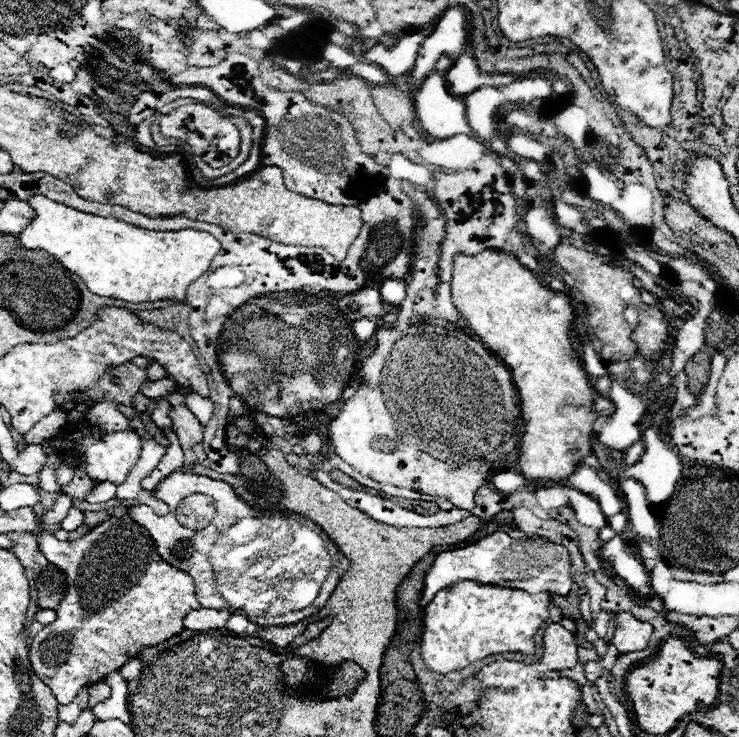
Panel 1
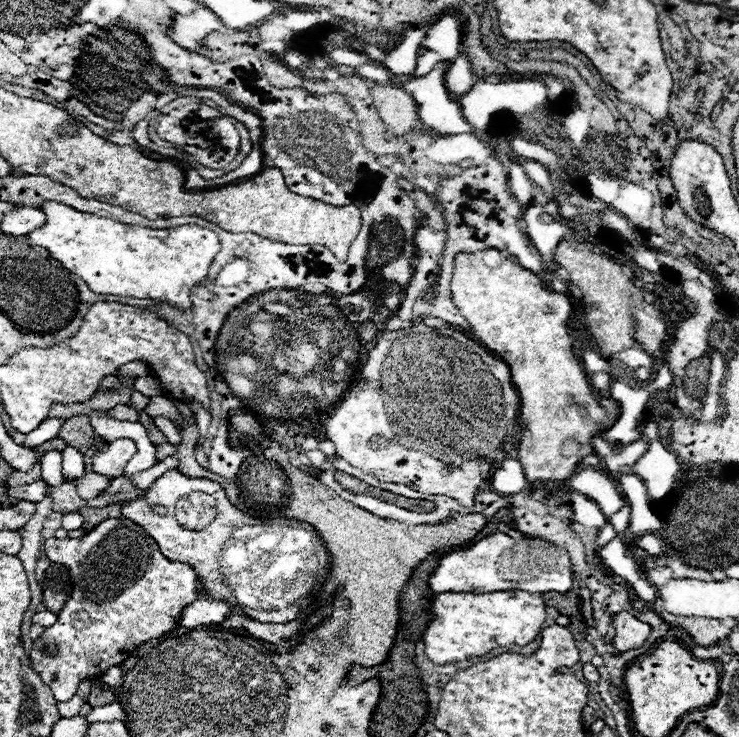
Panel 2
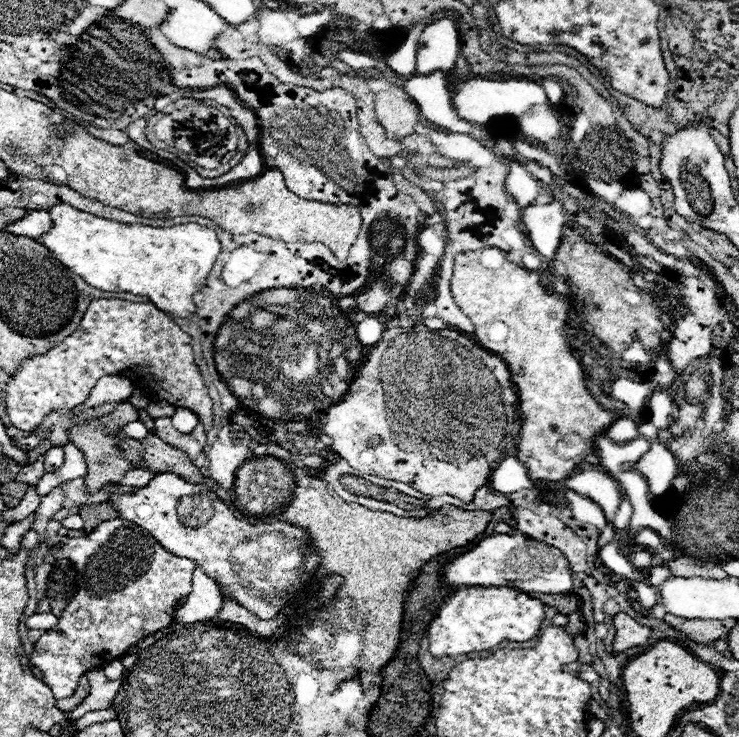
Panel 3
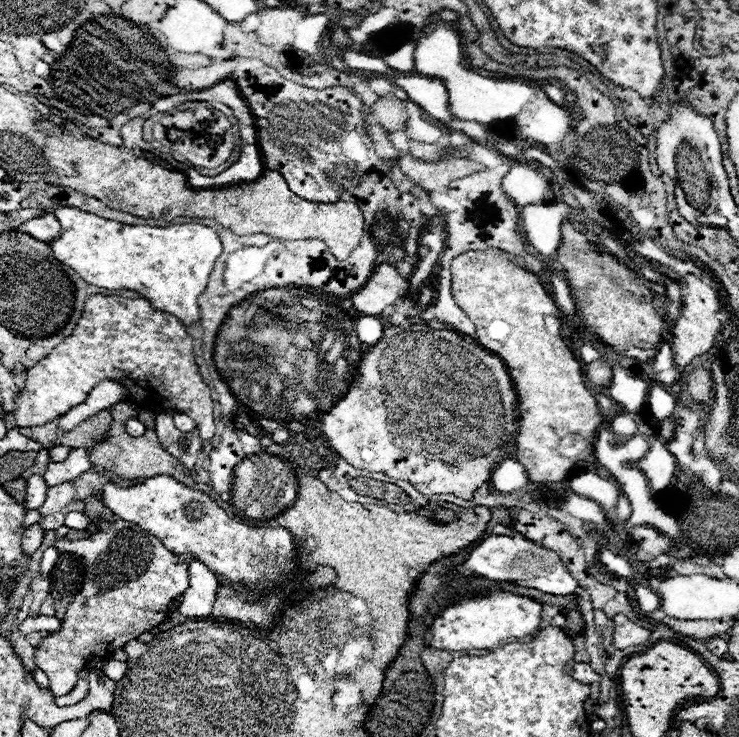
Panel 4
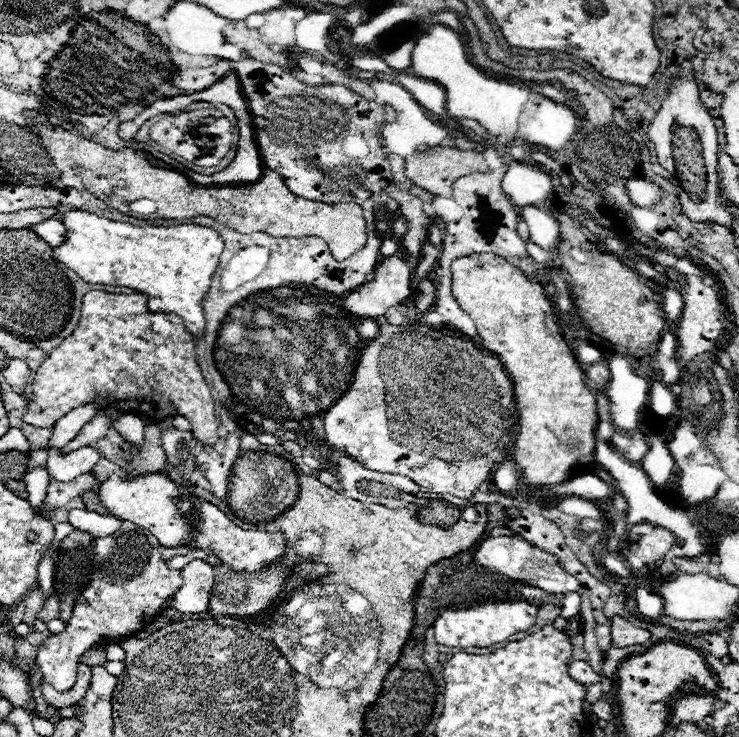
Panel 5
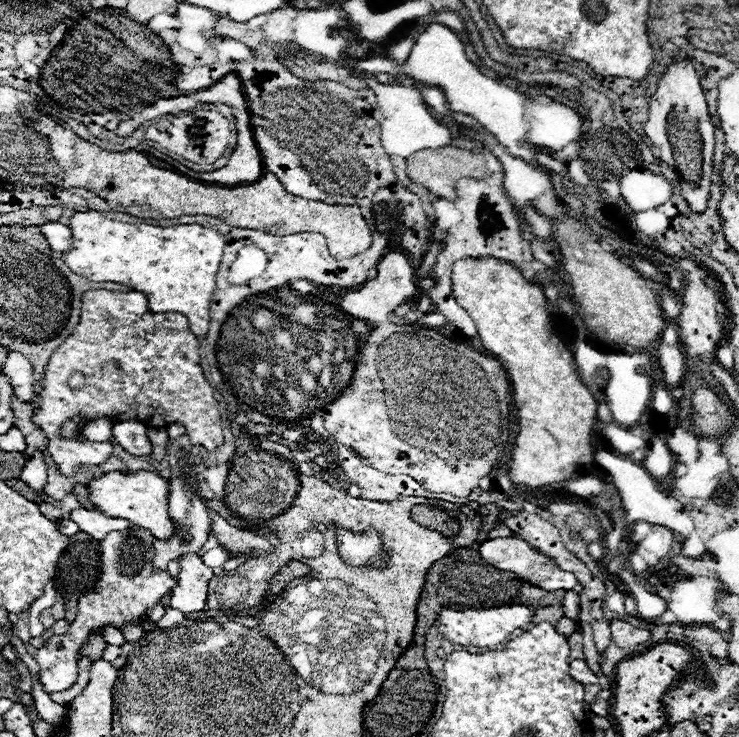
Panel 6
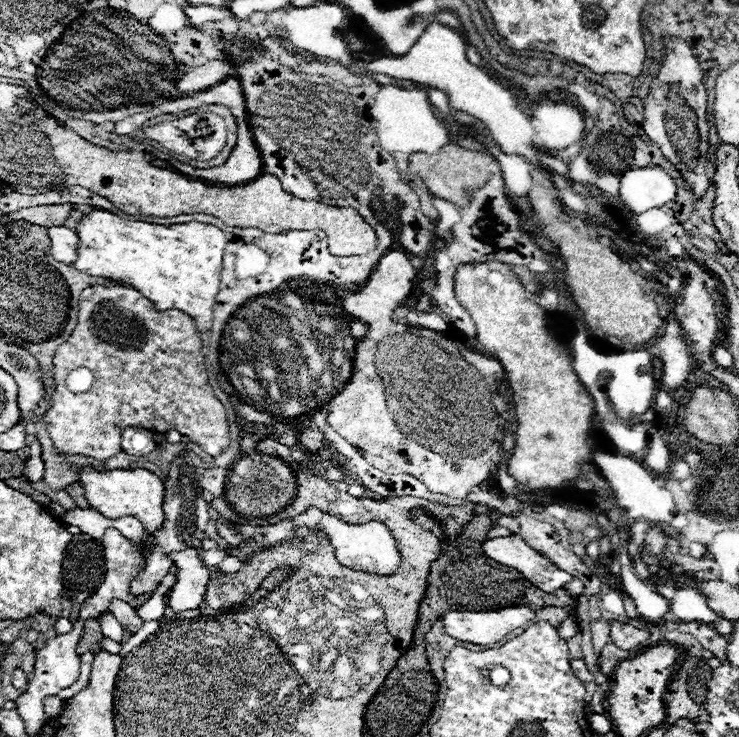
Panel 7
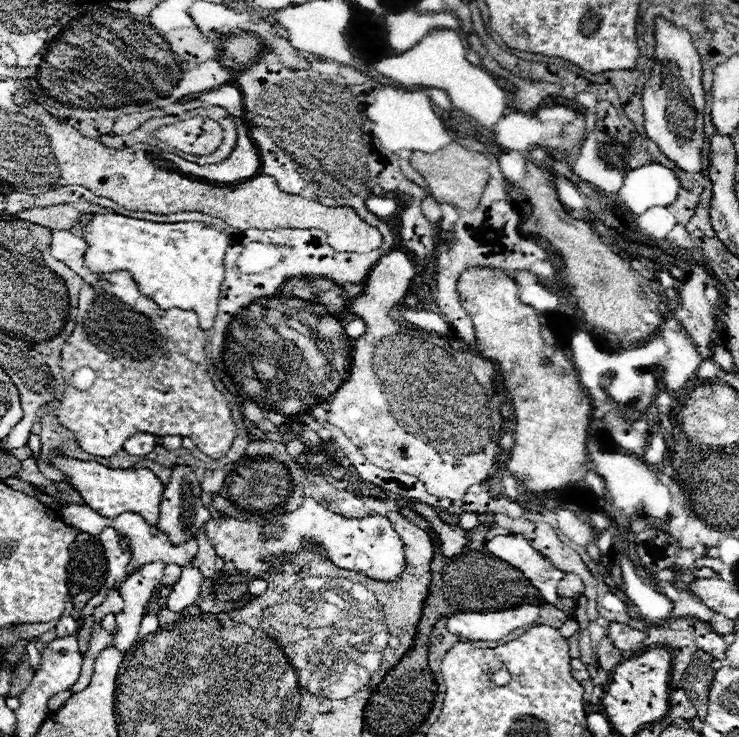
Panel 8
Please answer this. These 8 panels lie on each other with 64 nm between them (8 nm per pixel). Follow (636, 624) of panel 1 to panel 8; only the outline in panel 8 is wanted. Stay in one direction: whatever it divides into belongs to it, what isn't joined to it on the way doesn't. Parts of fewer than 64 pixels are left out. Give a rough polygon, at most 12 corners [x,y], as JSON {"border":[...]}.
{"border":[[612,622],[608,636],[618,650],[632,650],[646,632]]}

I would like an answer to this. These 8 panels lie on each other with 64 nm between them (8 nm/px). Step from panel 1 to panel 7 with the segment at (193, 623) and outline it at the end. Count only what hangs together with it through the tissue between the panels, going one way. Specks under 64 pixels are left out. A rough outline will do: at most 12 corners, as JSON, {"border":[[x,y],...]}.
{"border":[[196,548],[174,552],[178,582],[170,592],[174,612],[200,608],[210,570]]}

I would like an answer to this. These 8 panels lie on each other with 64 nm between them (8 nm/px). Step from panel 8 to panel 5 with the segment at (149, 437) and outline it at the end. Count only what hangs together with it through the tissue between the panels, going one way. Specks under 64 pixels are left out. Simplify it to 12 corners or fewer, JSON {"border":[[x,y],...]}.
{"border":[[134,414],[116,420],[114,428],[126,442],[144,440],[144,422]]}

